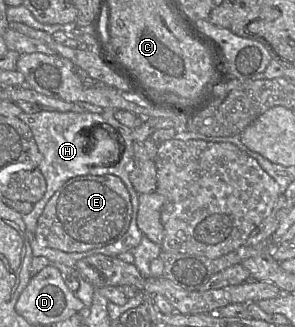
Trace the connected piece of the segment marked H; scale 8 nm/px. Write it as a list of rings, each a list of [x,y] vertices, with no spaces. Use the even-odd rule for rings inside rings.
[[[68,102],[68,103],[78,103],[78,106],[81,107],[82,109],[80,109],[77,112],[39,111],[38,113],[35,113],[35,114],[26,114],[22,112],[18,117],[22,122],[24,122],[30,128],[33,134],[38,150],[42,155],[42,161],[40,162],[38,169],[40,170],[40,172],[42,173],[46,181],[46,192],[42,197],[42,199],[34,204],[33,209],[29,214],[21,215],[21,216],[23,218],[24,224],[27,229],[27,237],[29,239],[32,255],[34,257],[46,257],[50,261],[50,263],[61,263],[66,265],[69,268],[75,269],[76,263],[79,260],[88,256],[102,254],[105,256],[117,257],[121,253],[130,251],[131,249],[139,245],[142,239],[143,233],[140,231],[137,225],[137,215],[139,210],[138,193],[133,188],[133,185],[129,178],[129,174],[134,168],[134,156],[133,156],[134,140],[132,138],[133,129],[130,129],[122,125],[121,123],[119,123],[114,117],[115,110],[113,109],[103,109],[96,105],[85,103],[85,102]],[[96,126],[105,128],[105,131],[107,131],[108,133],[111,133],[111,135],[113,134],[112,136],[113,141],[117,142],[117,139],[118,139],[119,140],[118,142],[121,143],[120,150],[117,151],[116,156],[113,155],[113,153],[109,154],[103,159],[102,162],[100,162],[100,159],[94,158],[93,156],[92,139],[93,139],[93,132],[94,132],[93,129]],[[87,175],[90,175],[90,176],[114,175],[119,177],[123,181],[124,185],[126,186],[129,192],[130,200],[132,204],[132,218],[131,218],[131,223],[127,232],[123,235],[123,237],[120,240],[118,240],[113,244],[107,245],[102,248],[91,249],[88,251],[78,252],[78,253],[66,253],[57,249],[51,249],[48,247],[40,246],[35,239],[34,233],[37,226],[37,221],[41,216],[46,204],[51,199],[51,197],[56,193],[56,191],[60,189],[68,180],[78,176],[87,176]]]

